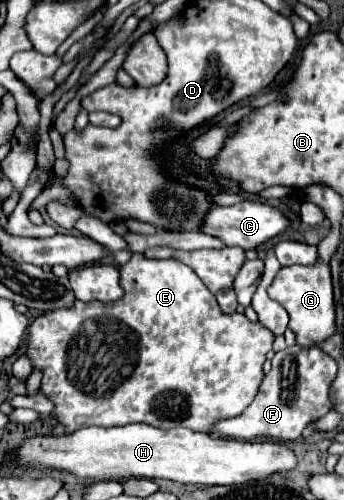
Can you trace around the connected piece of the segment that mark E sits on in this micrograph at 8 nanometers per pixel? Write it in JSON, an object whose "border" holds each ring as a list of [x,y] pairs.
{"border":[[[134,253],[130,261],[122,267],[120,287],[124,289],[124,295],[114,303],[102,303],[102,301],[80,301],[72,307],[54,309],[50,313],[44,313],[36,317],[36,321],[30,325],[28,333],[28,351],[26,355],[32,359],[34,367],[42,369],[42,393],[56,405],[52,417],[58,423],[64,423],[68,427],[68,433],[88,427],[88,425],[100,425],[100,427],[116,427],[116,425],[128,425],[128,423],[146,423],[158,429],[174,429],[174,427],[188,427],[192,431],[208,431],[218,419],[236,417],[240,415],[256,397],[258,387],[264,379],[262,365],[266,361],[266,353],[272,349],[274,333],[268,331],[262,323],[252,323],[242,313],[226,315],[220,311],[214,295],[204,287],[200,277],[184,263],[176,259],[148,259],[142,253]]]}

